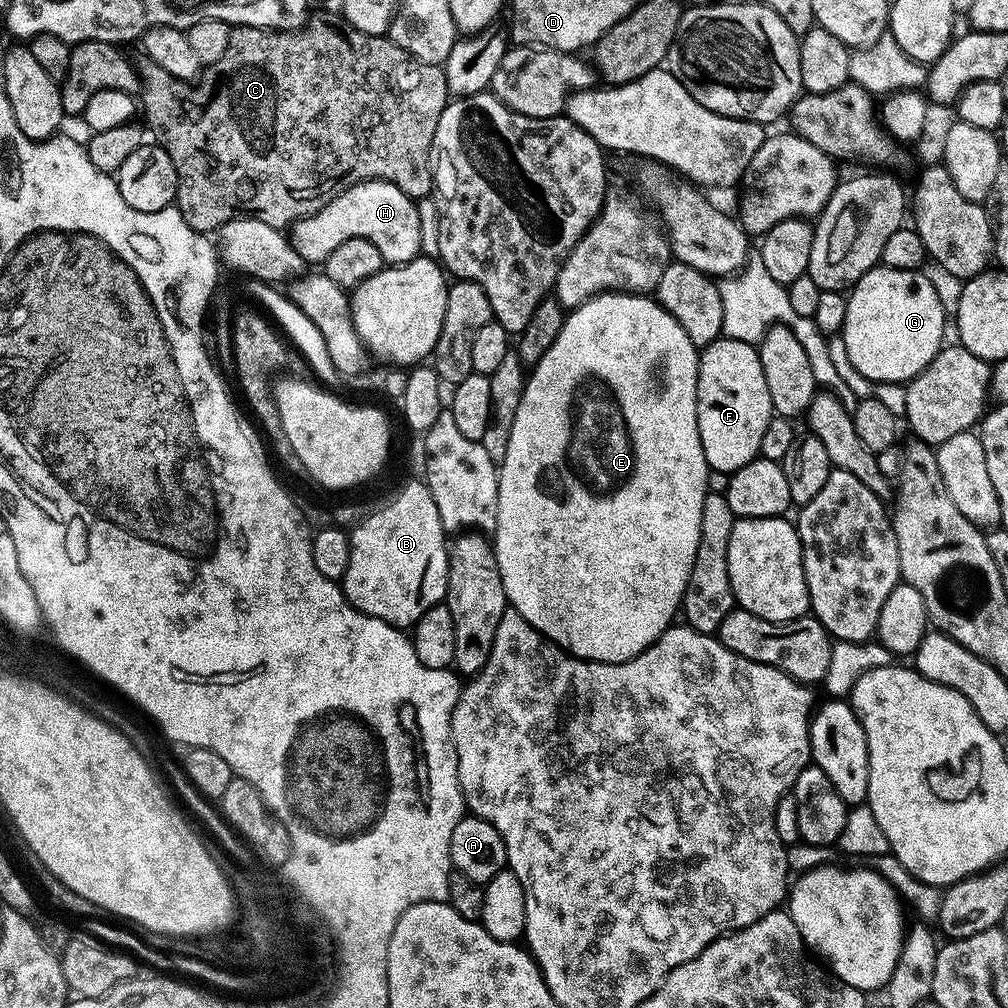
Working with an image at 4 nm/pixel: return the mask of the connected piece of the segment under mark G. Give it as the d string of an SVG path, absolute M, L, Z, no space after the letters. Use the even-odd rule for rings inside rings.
M875 266L858 277L846 296L846 314L842 335L845 340L846 354L850 362L859 366L866 379L878 384L901 384L913 380L918 373L932 361L944 340L944 304L923 271L894 270Z

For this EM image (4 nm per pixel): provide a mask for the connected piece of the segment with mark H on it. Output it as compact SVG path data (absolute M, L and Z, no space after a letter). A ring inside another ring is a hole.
M358 180L336 193L310 216L290 228L290 243L305 265L323 265L334 246L350 238L366 238L380 251L385 265L405 264L421 255L420 210L417 201L388 180Z

